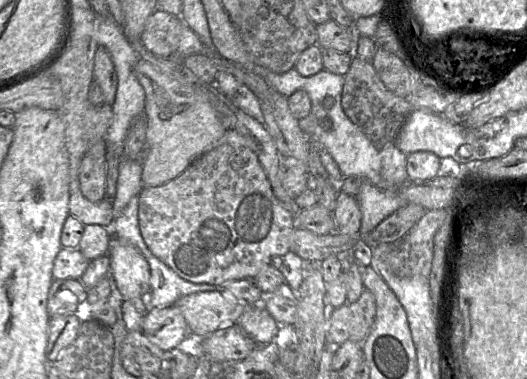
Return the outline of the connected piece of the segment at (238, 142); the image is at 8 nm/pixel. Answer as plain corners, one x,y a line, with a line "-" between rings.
227,129
226,134
214,149
200,156
175,179
161,186
143,186
139,193
138,219
142,237
156,257
168,265
177,275
189,282
207,283
215,286
221,286
233,280
255,278
263,268
270,264
274,256
283,257
290,251
291,237
296,229
295,213
284,207
274,195
271,184
259,162
258,155
249,145
245,136
235,129

